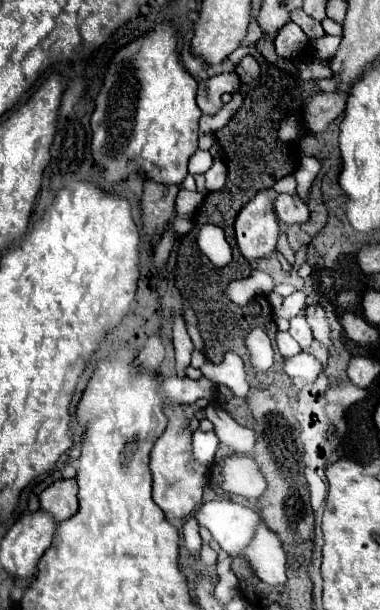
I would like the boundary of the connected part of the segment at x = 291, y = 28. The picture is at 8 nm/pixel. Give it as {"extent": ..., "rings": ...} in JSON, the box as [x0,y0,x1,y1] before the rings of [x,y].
{"extent":[274,22,308,58],"rings":[[[288,22],[286,26],[280,28],[276,40],[274,40],[274,46],[276,46],[276,54],[282,56],[282,58],[290,58],[294,54],[300,52],[300,44],[302,48],[308,44],[308,42],[302,42],[302,38],[308,38],[308,36],[302,36],[302,28],[294,22]]]}

